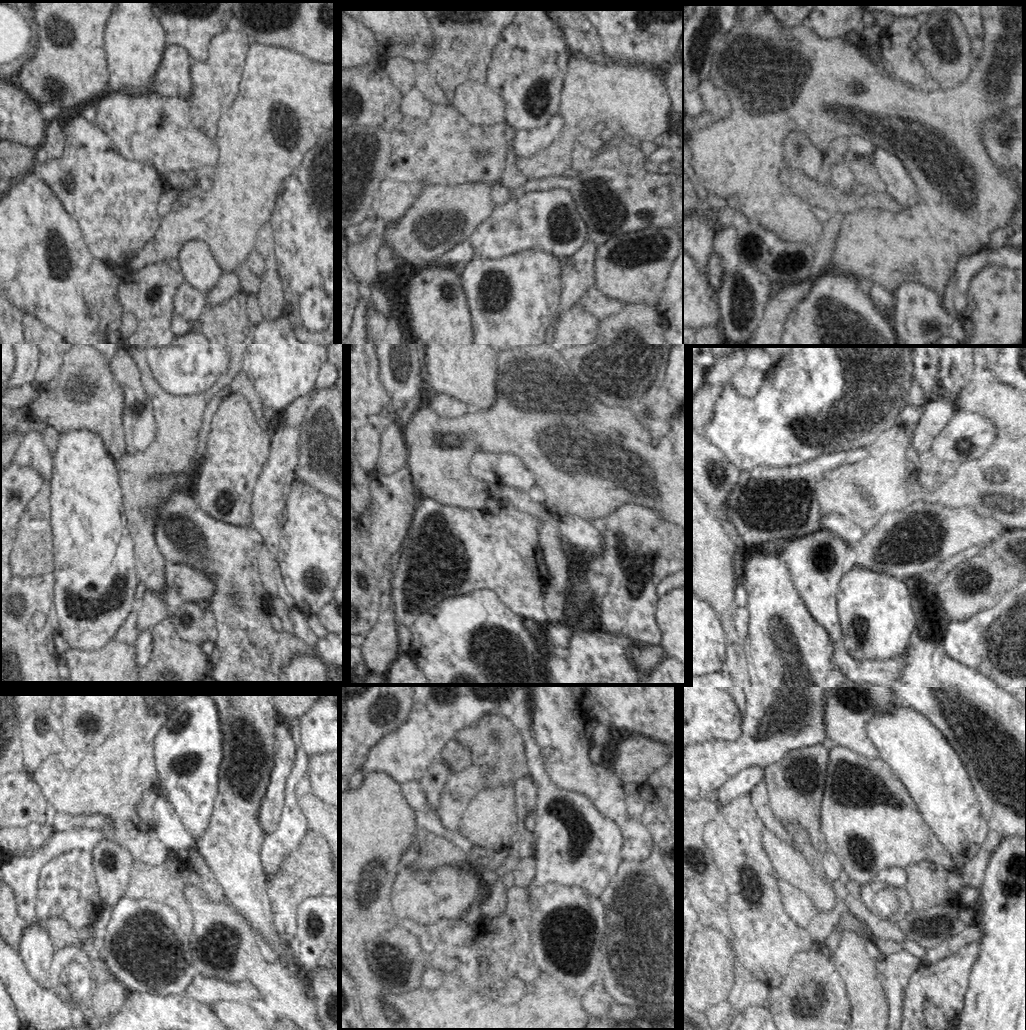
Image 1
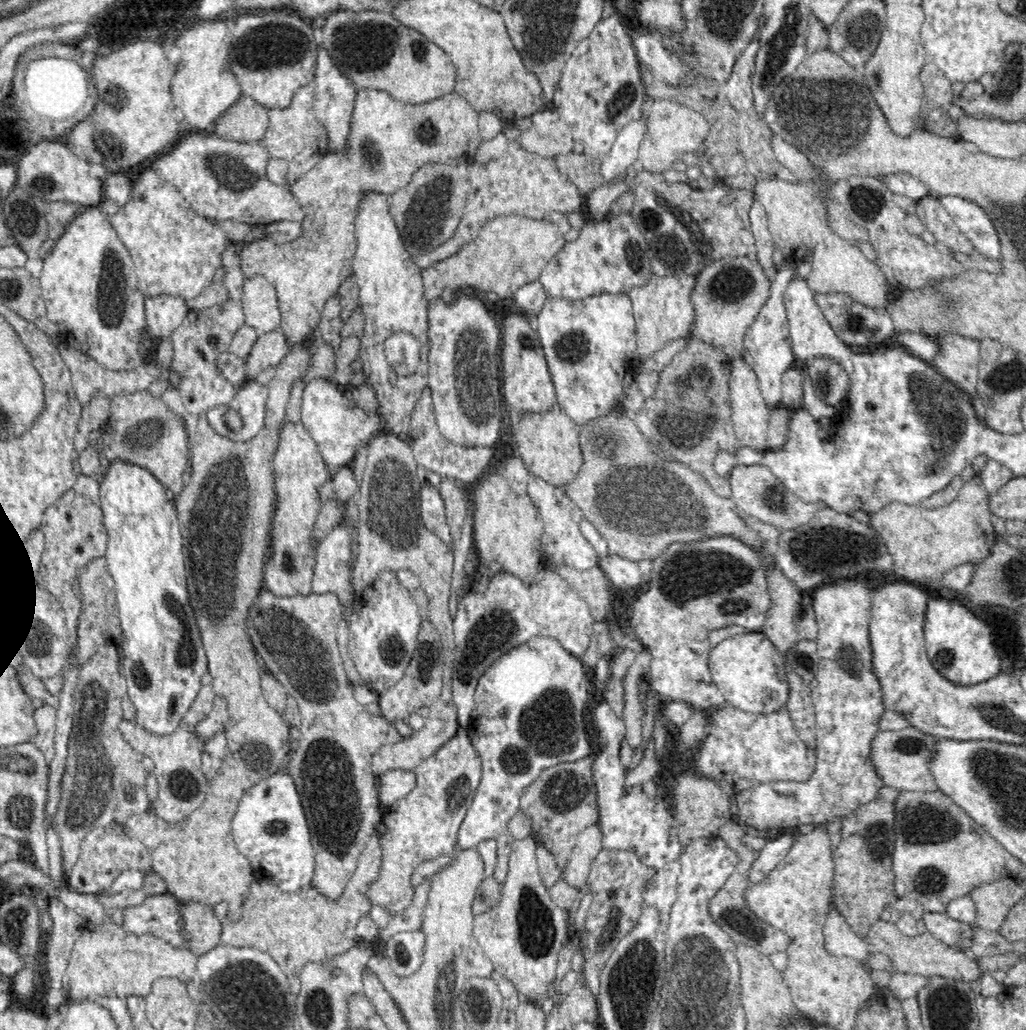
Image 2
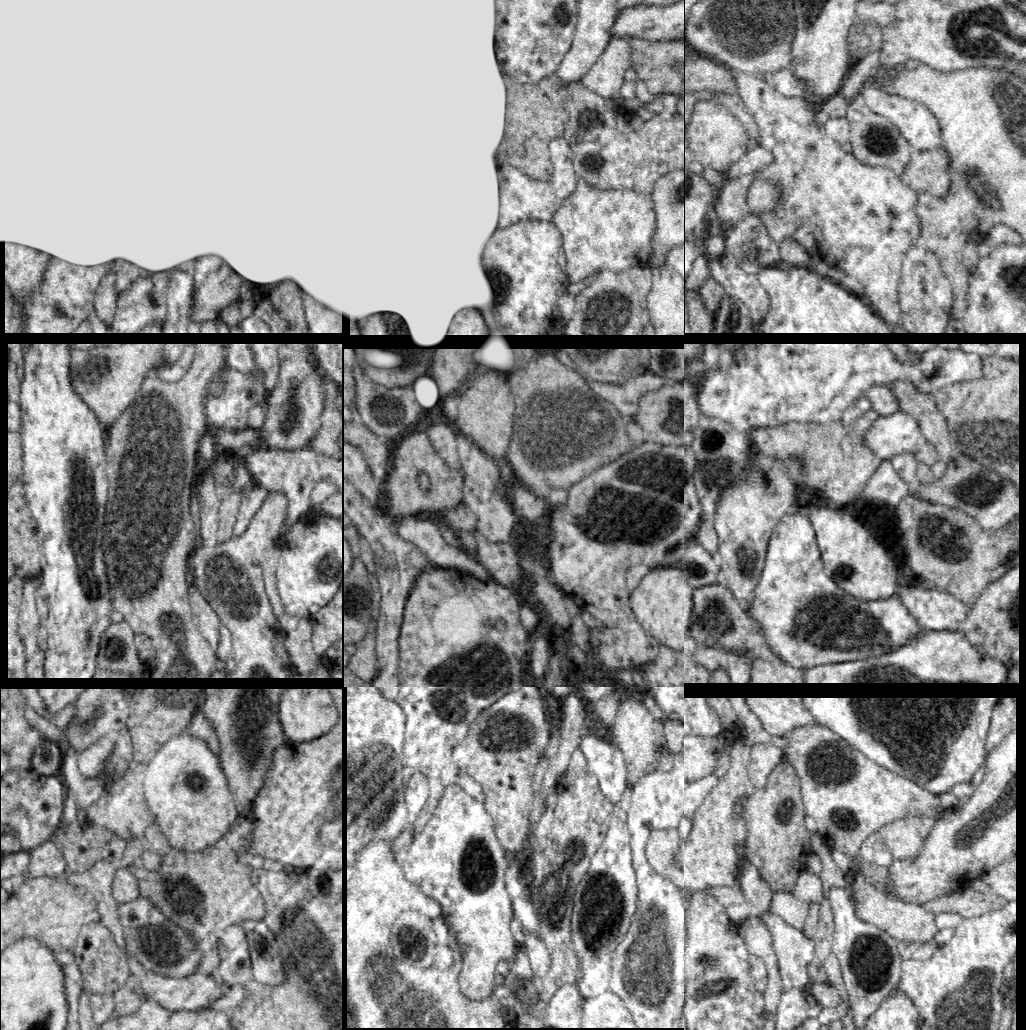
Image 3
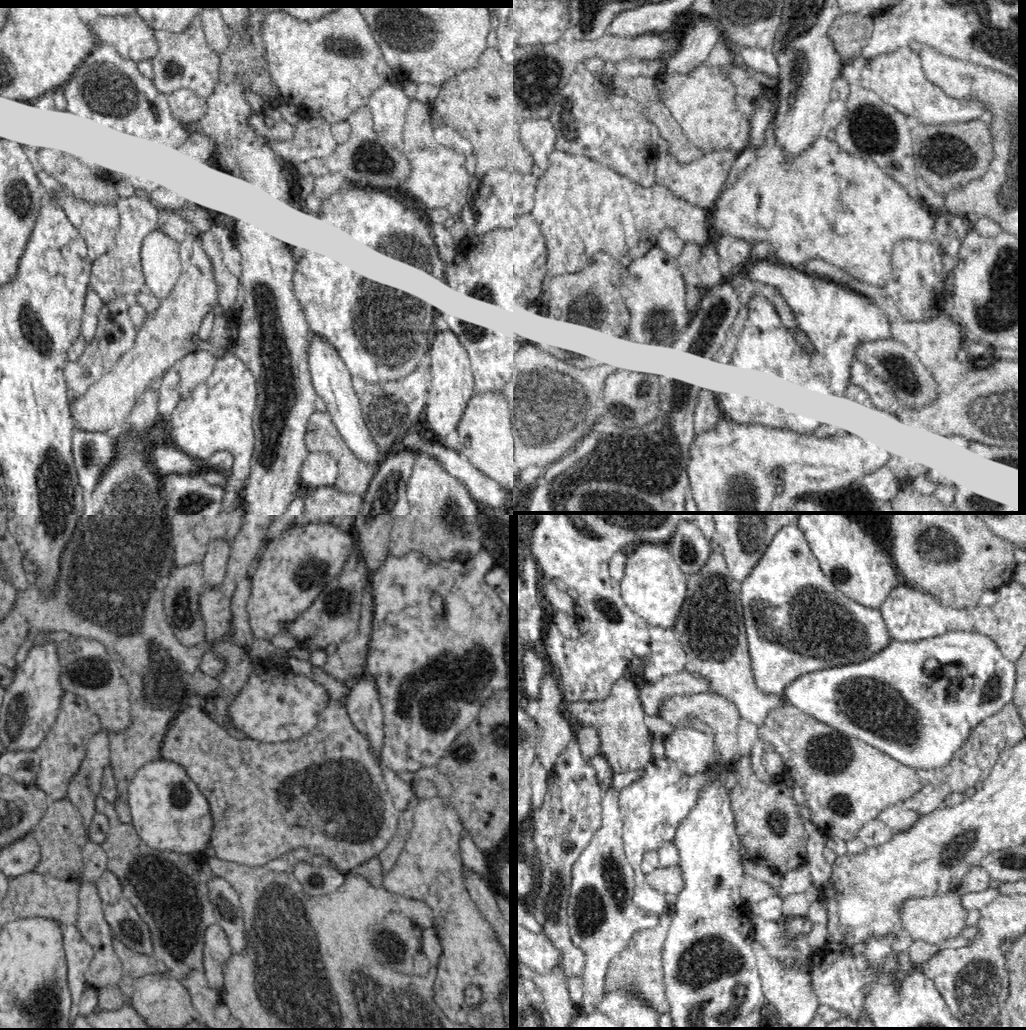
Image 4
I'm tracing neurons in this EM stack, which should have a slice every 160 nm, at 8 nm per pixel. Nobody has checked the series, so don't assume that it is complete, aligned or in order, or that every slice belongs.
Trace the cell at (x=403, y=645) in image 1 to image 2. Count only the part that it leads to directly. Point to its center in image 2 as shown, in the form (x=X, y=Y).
(x=425, y=823)

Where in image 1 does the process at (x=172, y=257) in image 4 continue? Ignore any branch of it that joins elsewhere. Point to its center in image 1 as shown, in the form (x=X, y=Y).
(x=199, y=267)

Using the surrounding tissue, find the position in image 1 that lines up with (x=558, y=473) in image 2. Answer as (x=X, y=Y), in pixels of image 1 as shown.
(x=481, y=412)

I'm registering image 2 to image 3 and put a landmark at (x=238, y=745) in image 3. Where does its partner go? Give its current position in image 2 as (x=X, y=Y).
(x=315, y=799)

